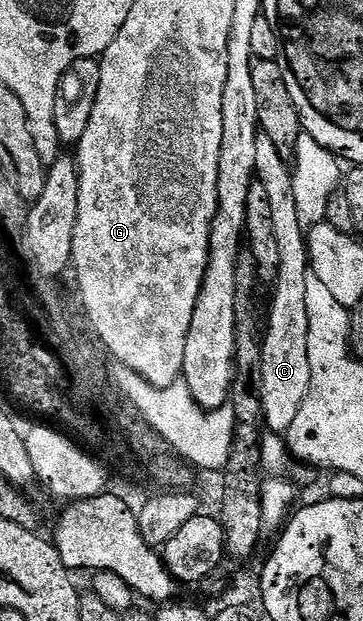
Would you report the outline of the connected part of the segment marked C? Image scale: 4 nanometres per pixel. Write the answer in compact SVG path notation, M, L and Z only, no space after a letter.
M263 132L257 133L254 145L254 178L266 188L270 199L273 236L278 242L278 255L281 257L272 290L272 307L268 310L268 322L266 318L266 329L260 343L258 393L263 425L273 435L283 435L291 431L294 416L298 416L298 408L302 408L310 388L310 326L306 316L306 276L310 273L310 263L306 230L298 220L298 204L294 200L289 163L288 166L284 163L285 155Z

